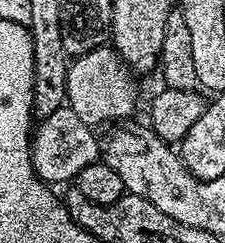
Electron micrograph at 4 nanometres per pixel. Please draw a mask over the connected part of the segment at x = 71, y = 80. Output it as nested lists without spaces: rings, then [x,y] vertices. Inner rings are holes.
[[[111,45],[99,46],[97,50],[91,50],[85,54],[73,57],[68,68],[67,105],[71,106],[76,115],[87,126],[99,128],[103,122],[116,124],[121,120],[128,120],[136,110],[136,82],[133,71],[125,66],[119,54]]]

